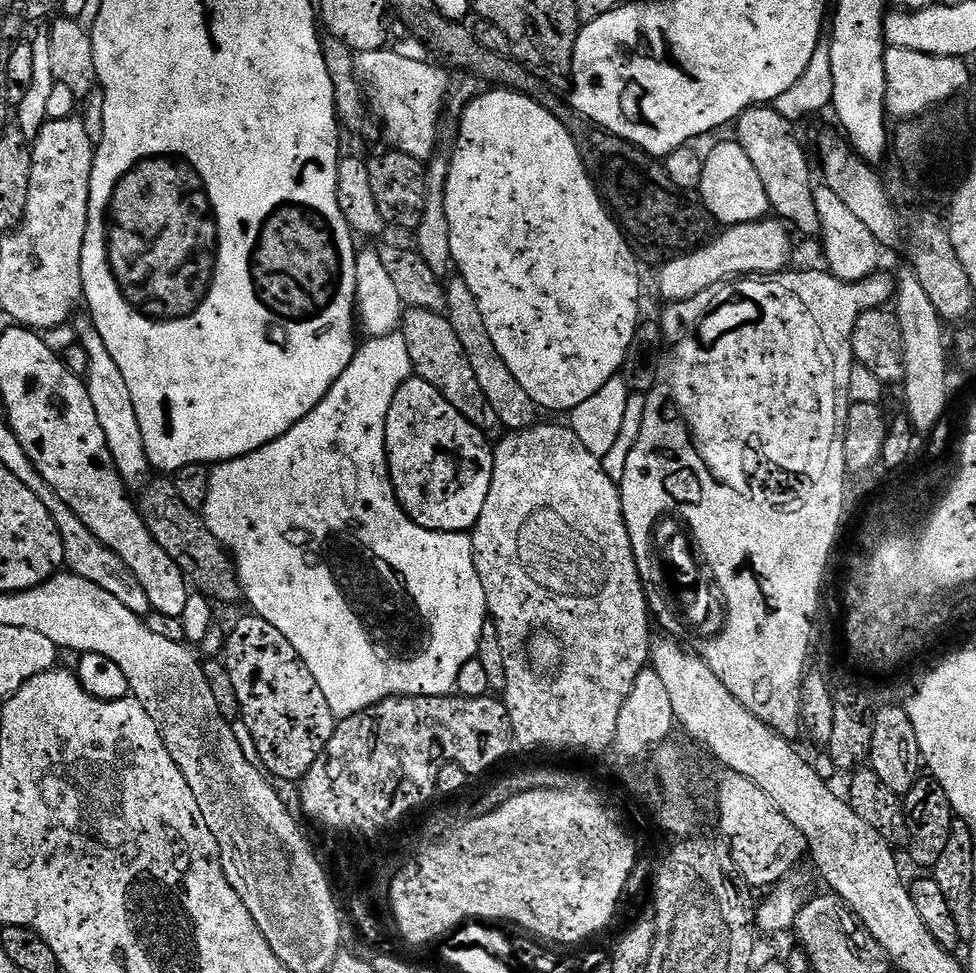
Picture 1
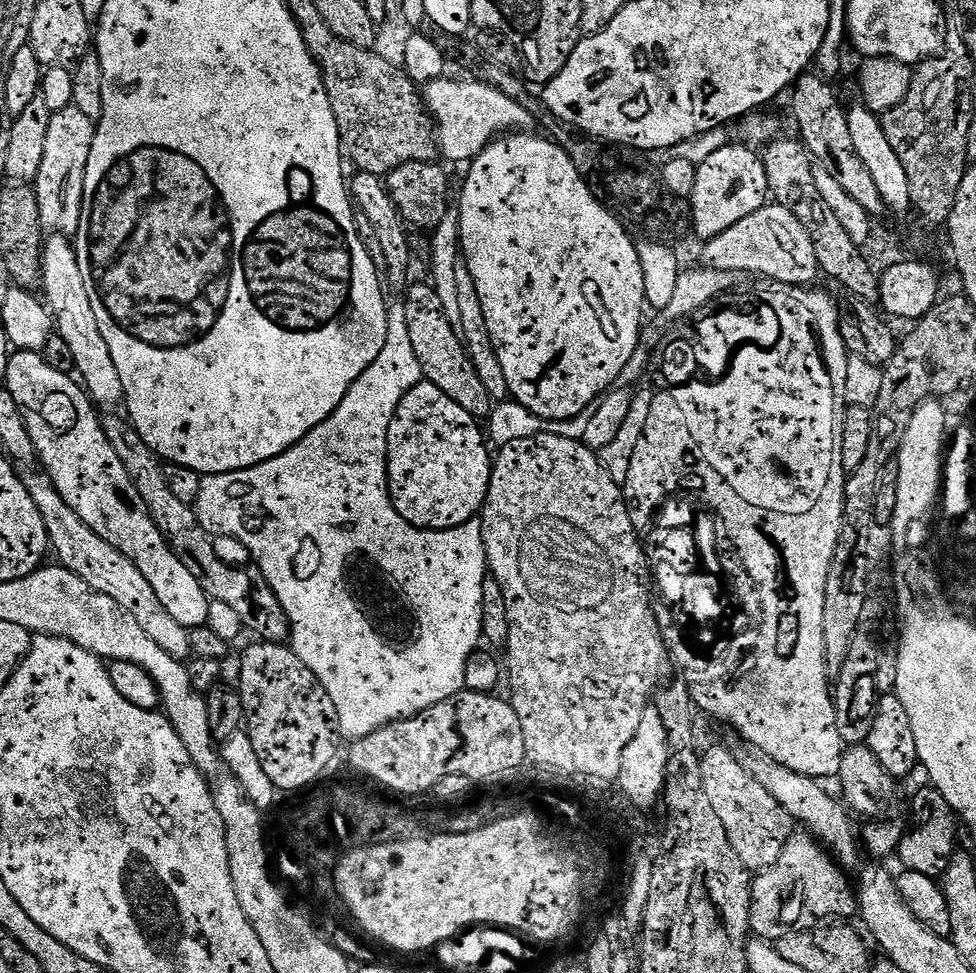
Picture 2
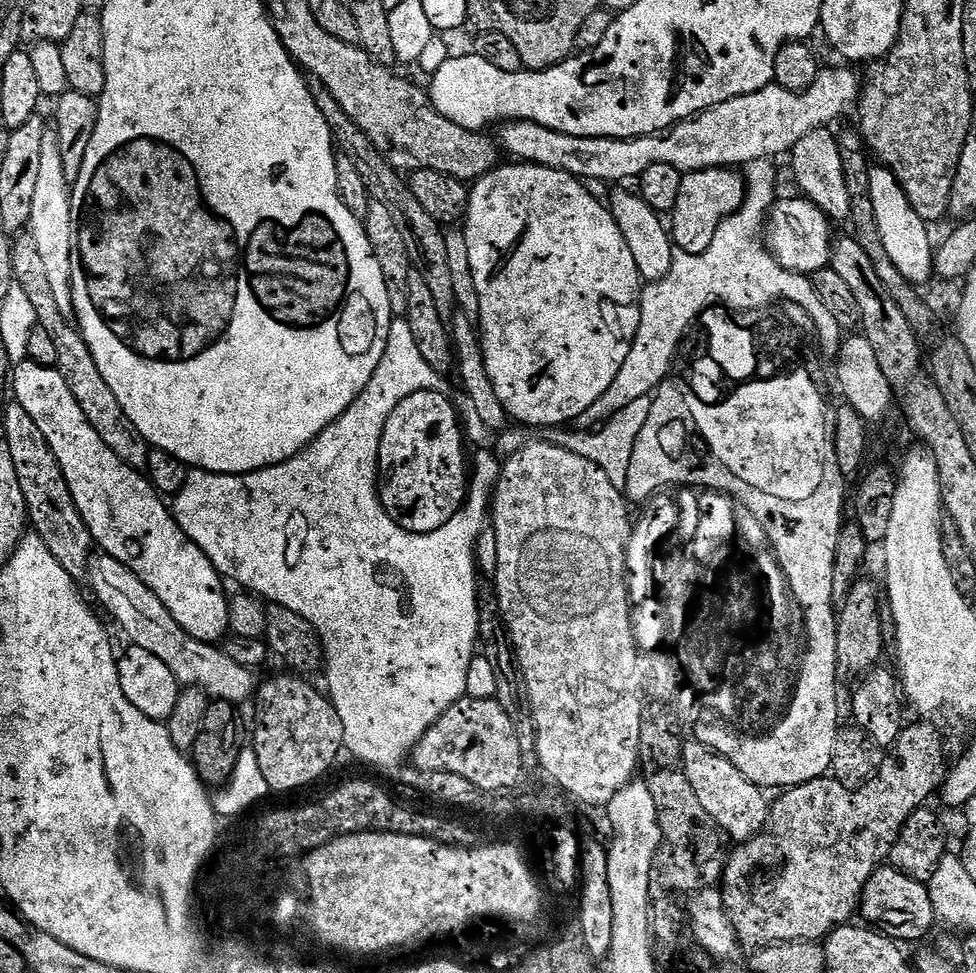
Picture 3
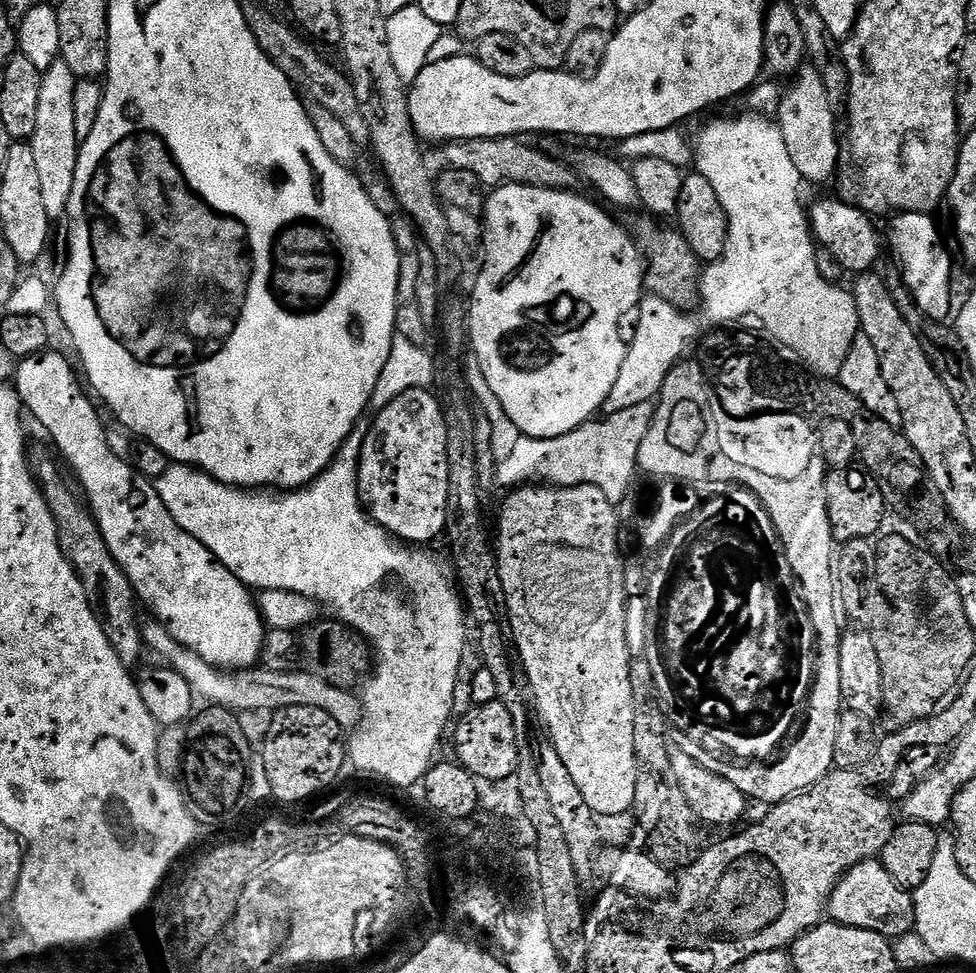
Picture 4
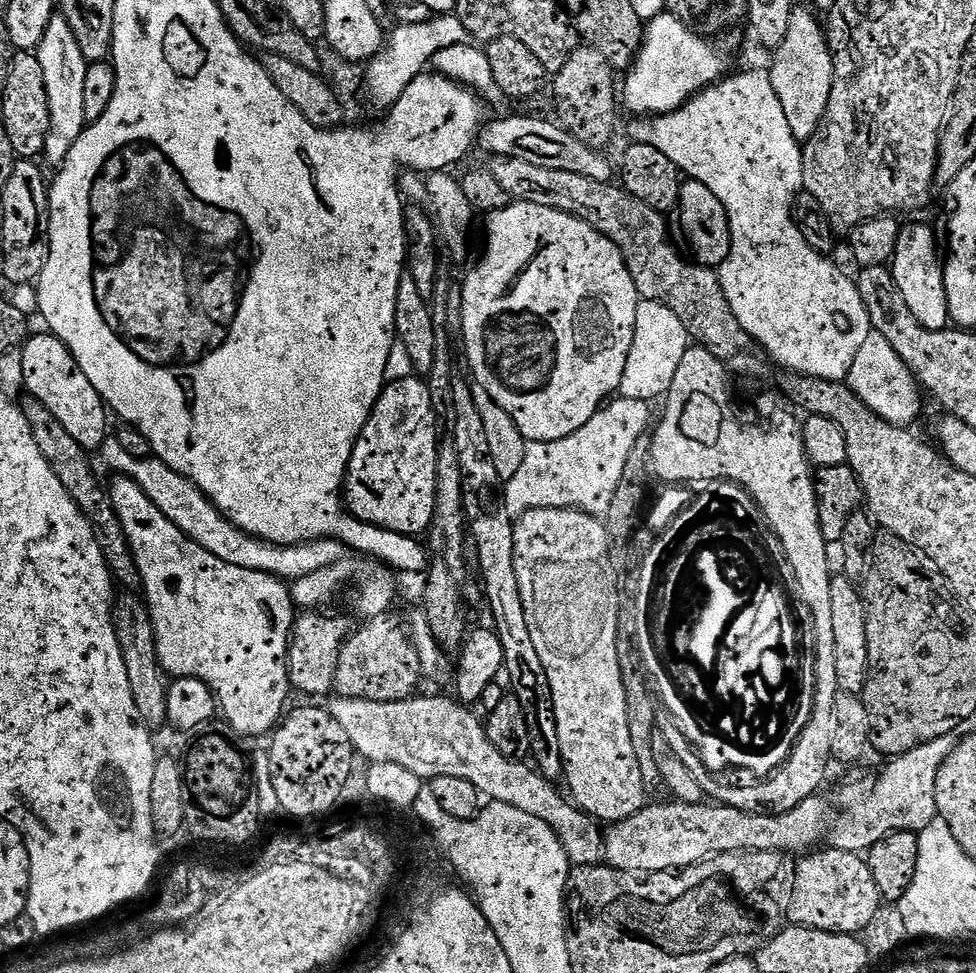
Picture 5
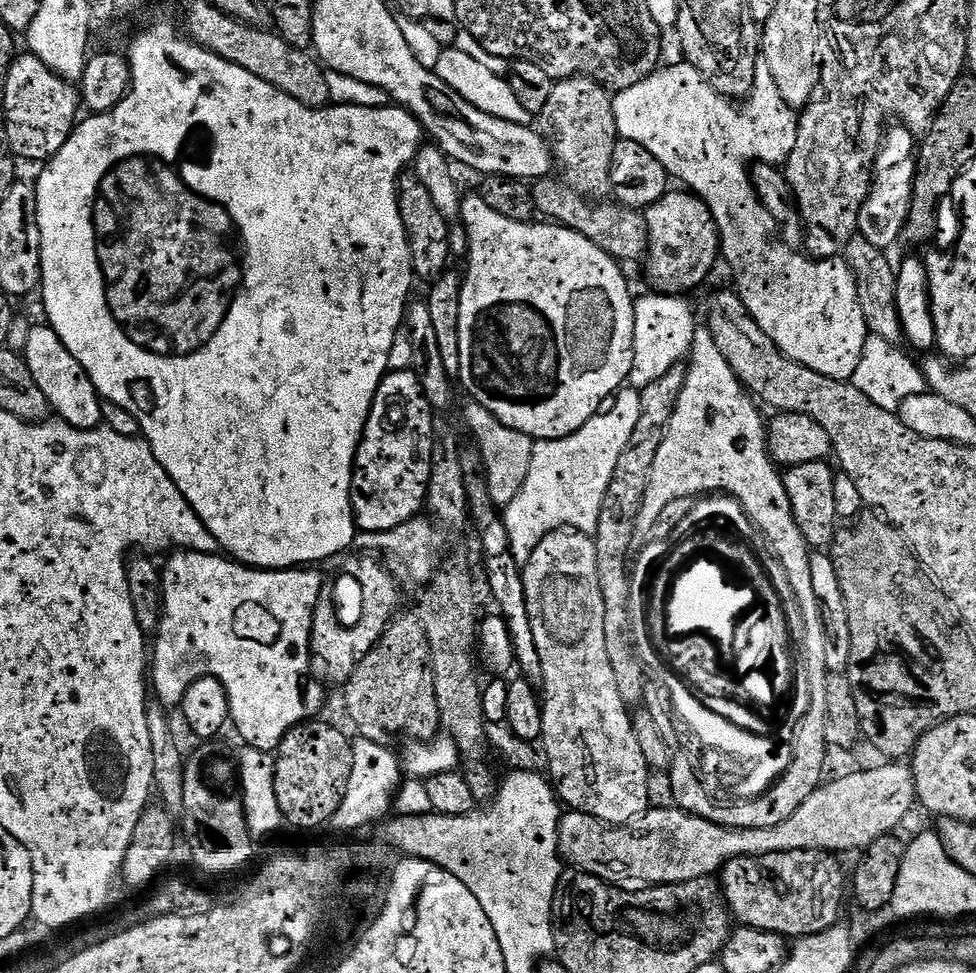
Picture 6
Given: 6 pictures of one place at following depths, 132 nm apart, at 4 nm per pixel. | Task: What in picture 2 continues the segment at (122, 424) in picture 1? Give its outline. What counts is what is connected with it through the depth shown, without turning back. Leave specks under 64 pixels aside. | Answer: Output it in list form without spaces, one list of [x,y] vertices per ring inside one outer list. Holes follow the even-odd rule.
[[[52,234],[44,241],[44,286],[43,299],[48,311],[52,313],[55,335],[62,337],[70,345],[74,353],[75,375],[79,383],[86,389],[93,405],[105,404],[108,410],[124,399],[122,378],[118,378],[118,370],[114,367],[114,357],[110,355],[110,346],[106,346],[106,338],[102,338],[102,330],[98,326],[98,318],[90,303],[90,294],[86,290],[86,281],[82,278],[82,270],[78,267],[78,258],[73,241],[69,237]]]

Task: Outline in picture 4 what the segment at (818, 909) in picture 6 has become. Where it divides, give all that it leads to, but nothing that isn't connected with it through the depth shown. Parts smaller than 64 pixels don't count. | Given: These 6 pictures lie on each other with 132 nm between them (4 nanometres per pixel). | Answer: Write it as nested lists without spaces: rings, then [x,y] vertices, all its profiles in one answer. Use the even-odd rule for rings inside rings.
[[[879,859],[863,860],[844,873],[832,897],[828,899],[827,915],[848,927],[876,931],[887,938],[899,938],[911,933],[916,926],[916,901],[907,888],[898,886]]]

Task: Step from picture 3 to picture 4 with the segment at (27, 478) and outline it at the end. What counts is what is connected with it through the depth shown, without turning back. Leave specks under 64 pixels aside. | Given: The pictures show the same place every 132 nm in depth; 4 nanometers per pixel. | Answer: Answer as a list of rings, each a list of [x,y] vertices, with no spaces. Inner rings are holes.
[[[33,447],[30,452],[30,463],[40,487],[44,489],[48,507],[56,516],[56,525],[60,527],[60,549],[74,566],[86,590],[90,606],[106,638],[110,638],[110,646],[114,646],[114,654],[118,654],[118,658],[129,670],[135,669],[140,655],[145,655],[146,652],[142,619],[140,620],[141,609],[138,607],[136,591],[132,588],[130,578],[126,578],[126,574],[110,554],[91,509],[72,493],[73,485],[71,483],[68,485],[64,481],[64,476],[60,473],[61,465],[59,463],[56,465],[52,461],[53,453],[49,452],[44,448]]]

